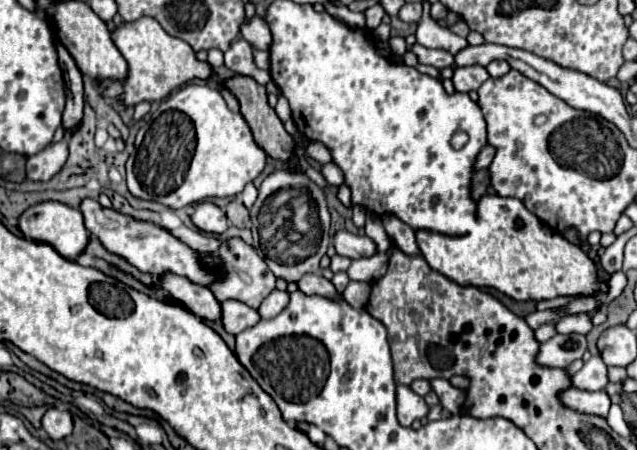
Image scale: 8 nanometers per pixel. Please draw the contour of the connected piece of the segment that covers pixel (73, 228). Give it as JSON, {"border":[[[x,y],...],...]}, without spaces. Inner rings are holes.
{"border":[[[43,201],[43,203],[37,203],[37,205],[29,207],[19,217],[19,229],[21,229],[21,233],[27,239],[51,245],[65,259],[79,257],[83,253],[87,241],[89,241],[89,233],[85,231],[85,225],[83,225],[83,219],[81,219],[81,211],[71,209],[69,205],[63,205],[59,201]]]}

